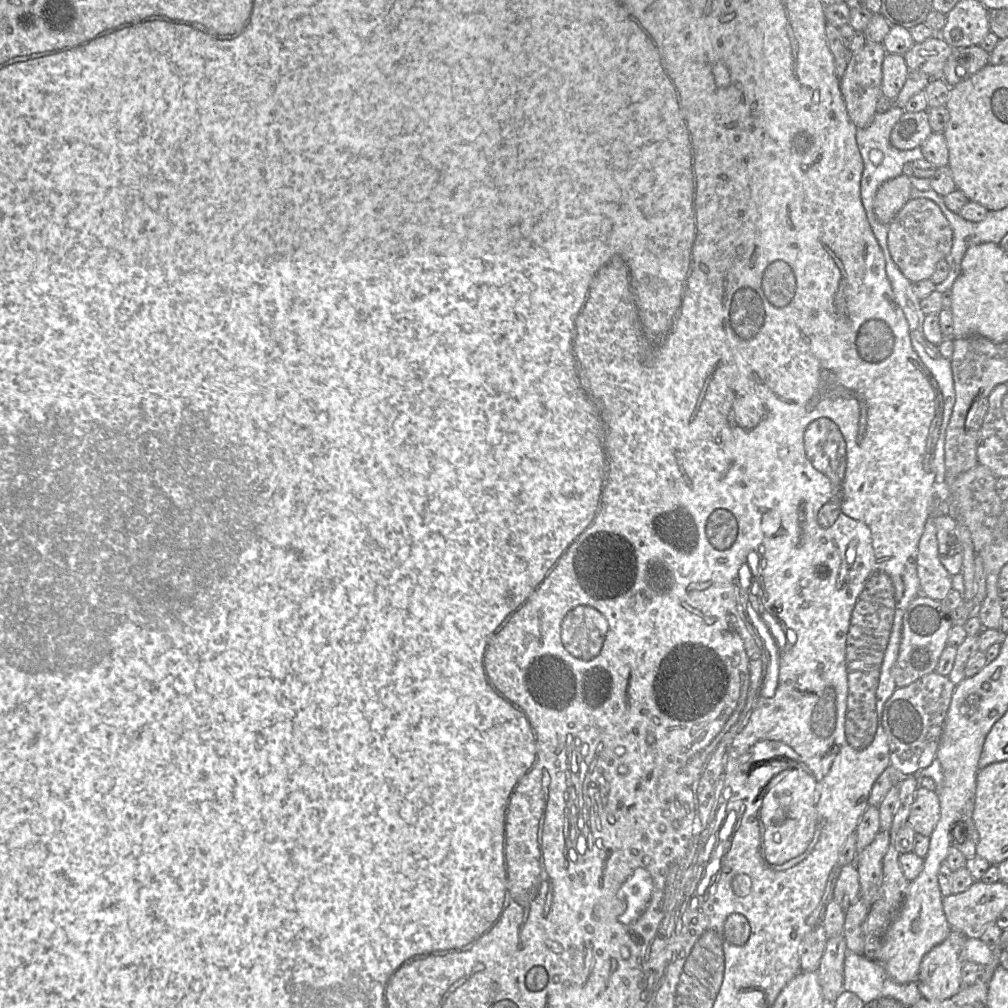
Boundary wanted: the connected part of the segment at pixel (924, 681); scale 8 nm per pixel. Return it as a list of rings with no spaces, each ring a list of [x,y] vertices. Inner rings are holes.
[[[934,671],[908,686],[897,687],[886,701],[882,725],[888,738],[890,765],[898,769],[903,777],[917,775],[936,758],[955,687],[948,676]]]

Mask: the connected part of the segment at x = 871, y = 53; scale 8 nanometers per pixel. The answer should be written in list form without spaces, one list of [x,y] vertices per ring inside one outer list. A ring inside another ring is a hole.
[[[866,42],[861,50],[851,54],[840,80],[840,91],[848,116],[857,129],[868,127],[877,113],[876,104],[882,96],[882,62],[886,54],[882,43]]]

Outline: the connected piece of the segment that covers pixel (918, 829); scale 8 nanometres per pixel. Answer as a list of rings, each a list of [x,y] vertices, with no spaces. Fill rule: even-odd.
[[[919,786],[910,808],[908,824],[915,833],[929,837],[939,821],[940,811],[938,792]]]

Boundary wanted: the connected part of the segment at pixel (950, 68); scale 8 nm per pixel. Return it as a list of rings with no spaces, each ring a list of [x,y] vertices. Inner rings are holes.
[[[978,46],[952,48],[943,70],[942,79],[949,87],[973,76],[989,64],[989,53]]]

